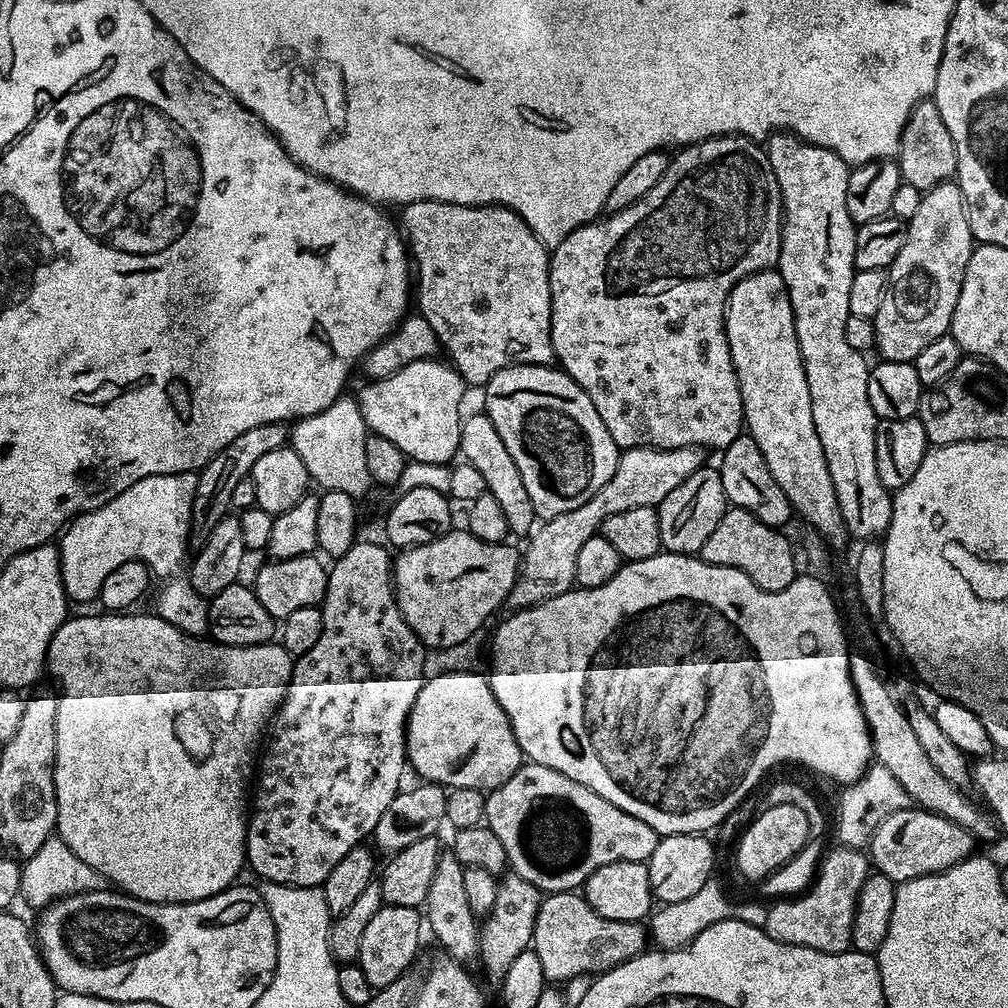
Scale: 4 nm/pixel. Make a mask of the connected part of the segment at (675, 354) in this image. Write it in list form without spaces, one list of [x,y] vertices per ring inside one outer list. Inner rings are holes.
[[[717,142],[691,152],[683,153],[669,168],[660,174],[658,186],[642,198],[633,212],[627,212],[601,236],[585,235],[571,240],[559,249],[552,266],[554,282],[554,310],[556,311],[556,345],[566,368],[573,372],[575,383],[584,389],[598,406],[598,414],[606,418],[610,434],[628,452],[674,452],[698,456],[723,457],[739,440],[745,439],[744,419],[740,394],[736,390],[734,361],[730,355],[728,338],[728,303],[732,295],[750,278],[763,272],[771,272],[776,267],[776,222],[778,203],[776,183],[772,166],[767,155],[759,147],[743,142]]]

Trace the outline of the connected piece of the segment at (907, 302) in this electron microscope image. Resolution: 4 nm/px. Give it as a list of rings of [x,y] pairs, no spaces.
[[[939,190],[927,193],[918,206],[918,214],[903,225],[904,237],[894,250],[894,258],[890,258],[888,267],[883,269],[884,289],[882,298],[878,298],[878,306],[870,317],[872,321],[871,351],[876,352],[880,364],[912,364],[918,354],[934,338],[945,335],[949,331],[954,314],[954,302],[960,285],[962,262],[966,258],[966,250],[970,243],[970,233],[966,226],[964,211],[955,191]]]

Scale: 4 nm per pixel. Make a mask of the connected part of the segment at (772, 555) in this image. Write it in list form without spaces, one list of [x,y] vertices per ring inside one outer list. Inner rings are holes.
[[[730,510],[722,522],[718,522],[718,530],[714,530],[714,534],[702,542],[695,559],[708,568],[721,568],[742,574],[765,594],[777,592],[786,587],[794,575],[792,544],[784,541],[780,535],[777,529],[762,526],[762,522],[754,522],[750,514]]]

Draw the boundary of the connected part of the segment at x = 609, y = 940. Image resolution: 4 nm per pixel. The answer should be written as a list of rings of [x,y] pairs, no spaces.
[[[573,890],[550,892],[541,899],[530,948],[538,954],[538,962],[542,962],[545,981],[560,982],[556,980],[572,980],[575,976],[591,977],[609,972],[645,951],[649,940],[643,923],[602,918],[584,901],[579,891]]]

